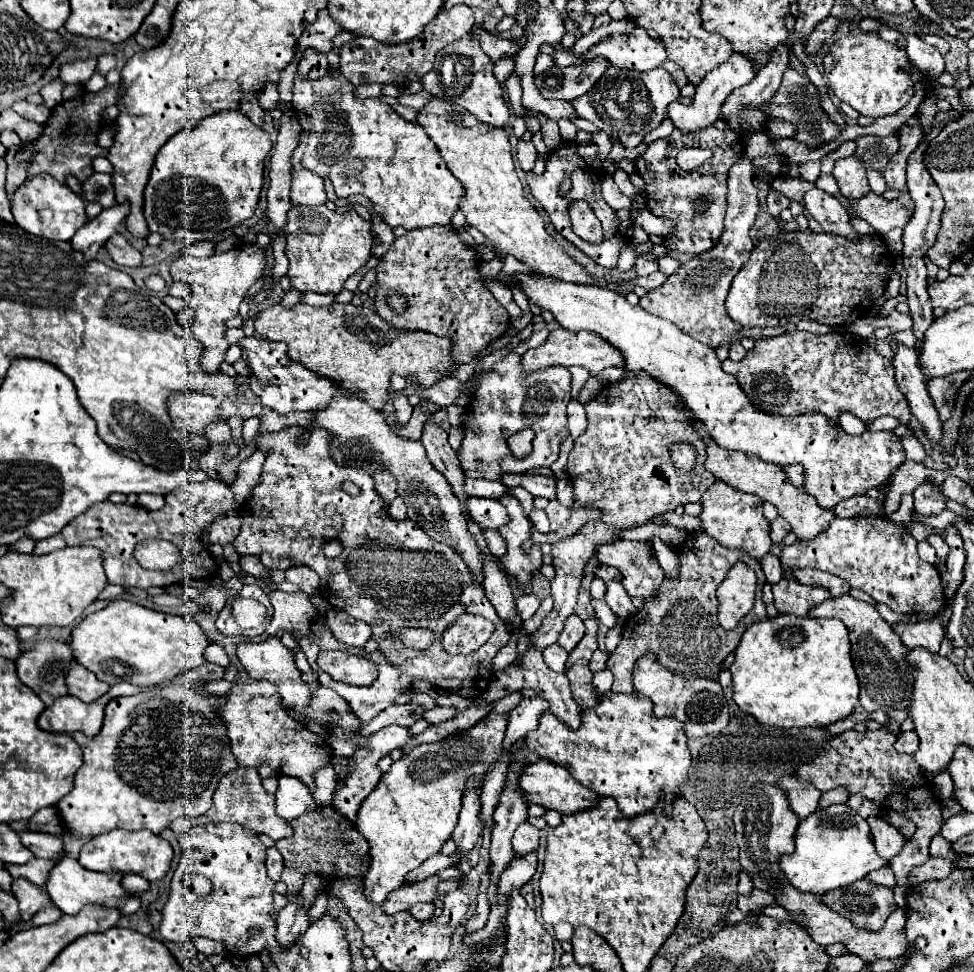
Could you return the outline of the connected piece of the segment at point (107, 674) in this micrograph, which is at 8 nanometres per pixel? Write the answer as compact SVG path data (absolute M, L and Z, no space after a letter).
M112 600L104 610L86 616L74 626L68 644L74 660L94 672L98 680L108 684L130 682L134 686L152 686L204 664L208 638L188 616L162 614L136 602Z

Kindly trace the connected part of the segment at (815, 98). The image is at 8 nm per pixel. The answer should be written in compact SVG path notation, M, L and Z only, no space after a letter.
M786 68L784 76L782 76L782 84L780 88L776 90L776 94L772 96L770 104L764 106L762 110L766 114L768 120L786 120L786 122L792 122L796 124L796 134L792 136L792 140L796 142L802 142L810 148L820 148L820 146L826 146L828 142L832 142L834 138L840 136L840 126L828 116L828 112L822 108L822 98L820 98L820 92L818 88L806 80L804 74L800 74L798 70L794 68Z

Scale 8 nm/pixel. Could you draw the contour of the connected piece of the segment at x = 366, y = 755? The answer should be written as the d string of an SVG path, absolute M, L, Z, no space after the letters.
M392 724L392 726L386 726L386 728L382 728L380 732L376 732L376 734L372 734L370 738L368 738L368 742L364 742L360 748L356 748L356 752L354 752L354 756L352 756L352 760L354 760L354 764L356 764L356 770L338 786L338 790L336 790L336 794L334 794L334 806L336 806L336 810L344 816L344 818L348 818L350 822L356 822L356 814L358 814L358 810L360 810L360 804L366 800L366 796L376 788L376 784L380 782L380 770L378 770L378 760L382 758L382 756L386 756L386 754L390 754L394 748L402 748L408 740L410 740L410 730L406 728L406 726L398 726L398 724Z

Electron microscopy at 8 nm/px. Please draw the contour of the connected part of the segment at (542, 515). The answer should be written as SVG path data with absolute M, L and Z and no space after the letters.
M533 509L529 515L532 524L536 526L536 530L538 532L550 532L548 530L548 526L550 526L550 522L548 522L548 516L545 511L542 509Z

